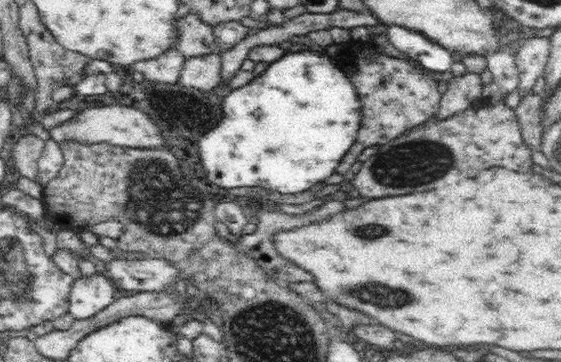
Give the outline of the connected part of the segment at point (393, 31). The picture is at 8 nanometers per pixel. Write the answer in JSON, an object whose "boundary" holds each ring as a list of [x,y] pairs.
{"boundary":[[[388,25],[386,34],[400,53],[418,61],[423,69],[438,73],[451,71],[454,63],[452,52],[428,39],[423,33],[401,25]]]}

